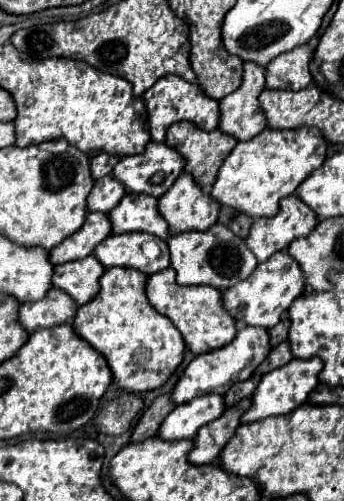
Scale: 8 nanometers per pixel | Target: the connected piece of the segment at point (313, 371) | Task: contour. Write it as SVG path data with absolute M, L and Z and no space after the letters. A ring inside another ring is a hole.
M310 357L310 359L304 359L304 361L292 359L284 367L266 373L262 377L260 385L254 391L252 407L244 413L242 423L252 423L252 421L258 421L258 419L266 419L266 417L272 417L272 415L286 415L288 411L294 411L298 405L302 405L308 399L308 393L320 383L318 381L320 369L324 369L324 363L318 357Z

